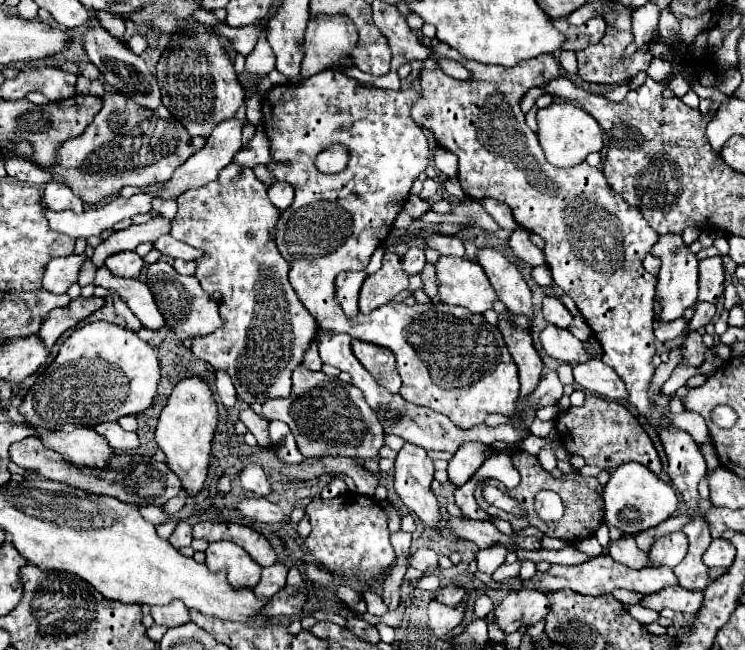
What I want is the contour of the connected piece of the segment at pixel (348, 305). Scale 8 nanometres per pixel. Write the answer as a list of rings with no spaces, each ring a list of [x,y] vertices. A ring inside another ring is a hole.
[[[357,271],[357,273],[341,273],[337,275],[335,283],[337,283],[337,303],[341,305],[341,309],[345,311],[345,315],[353,317],[359,313],[357,309],[357,301],[359,301],[359,289],[365,281],[365,273]]]

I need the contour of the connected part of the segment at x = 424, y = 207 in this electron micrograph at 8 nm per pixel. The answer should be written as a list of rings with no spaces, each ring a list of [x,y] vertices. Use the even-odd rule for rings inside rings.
[[[411,195],[409,199],[407,199],[407,203],[405,203],[405,211],[413,217],[413,219],[419,219],[425,211],[429,211],[431,209],[431,205],[427,203],[427,201],[423,201],[423,199],[419,199],[417,195]]]

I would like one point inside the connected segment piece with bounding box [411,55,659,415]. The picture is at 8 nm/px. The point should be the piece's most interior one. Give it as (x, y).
(479, 120)

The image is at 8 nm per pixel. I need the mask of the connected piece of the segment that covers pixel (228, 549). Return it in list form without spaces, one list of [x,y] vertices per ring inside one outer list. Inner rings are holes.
[[[217,541],[209,543],[205,555],[207,555],[205,565],[211,571],[219,571],[223,567],[227,569],[227,579],[233,587],[253,589],[259,583],[261,565],[253,563],[251,555],[243,547],[227,541]]]

